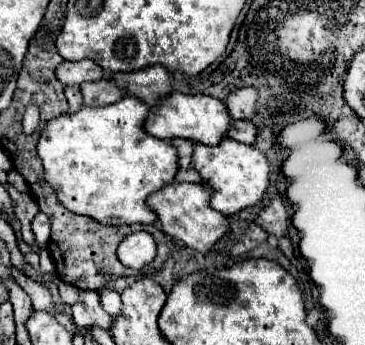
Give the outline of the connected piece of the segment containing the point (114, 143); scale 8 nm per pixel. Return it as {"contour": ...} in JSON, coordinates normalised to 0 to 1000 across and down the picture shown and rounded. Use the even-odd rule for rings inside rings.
{"contour":[[[334,281],[312,304],[225,304],[208,328],[175,328],[121,368],[104,409],[104,449],[121,478],[121,519],[148,542],[159,577],[208,623],[241,623],[285,652],[427,646],[427,617],[400,594],[411,559],[471,530],[488,501],[488,432],[455,409],[400,386],[395,357],[411,310],[373,281]]]}

